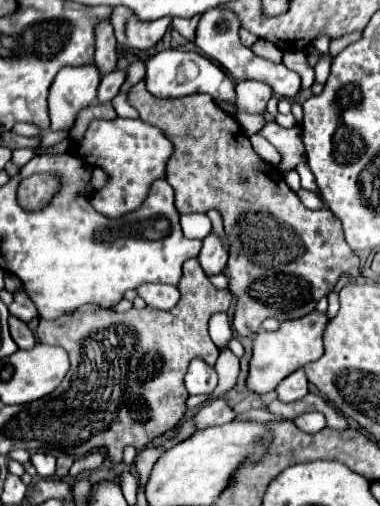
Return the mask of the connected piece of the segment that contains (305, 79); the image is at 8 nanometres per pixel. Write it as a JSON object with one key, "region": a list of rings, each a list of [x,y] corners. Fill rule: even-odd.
{"region":[[[284,52],[284,64],[294,70],[296,74],[300,74],[302,78],[302,88],[310,88],[314,82],[314,72],[312,66],[306,60],[306,52]]]}

